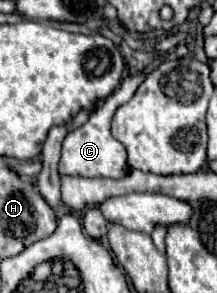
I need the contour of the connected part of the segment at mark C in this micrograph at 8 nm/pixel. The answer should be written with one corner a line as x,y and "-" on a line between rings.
137,72
133,76
127,76
123,82
121,82
121,88
117,88
93,114
91,118
77,130
69,132
63,140
63,148
61,148
61,162
59,162
59,174
61,176
81,176
81,178
113,178
113,180
119,180
123,178
127,172
129,172
129,166
127,166
127,154
125,154
125,148
121,142
117,142
111,132
109,132
109,126
111,126
111,118
113,118
113,112
129,102
135,94
135,90
139,88
139,84
145,80
145,72

